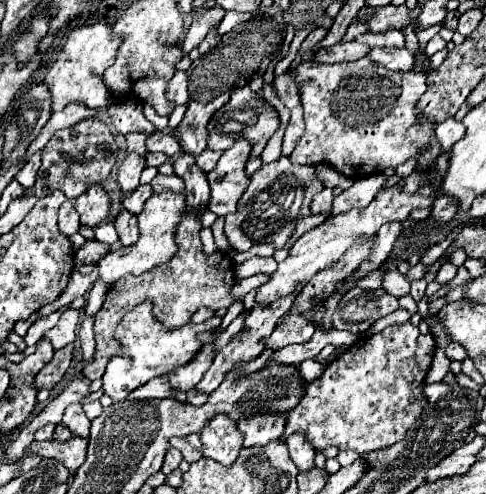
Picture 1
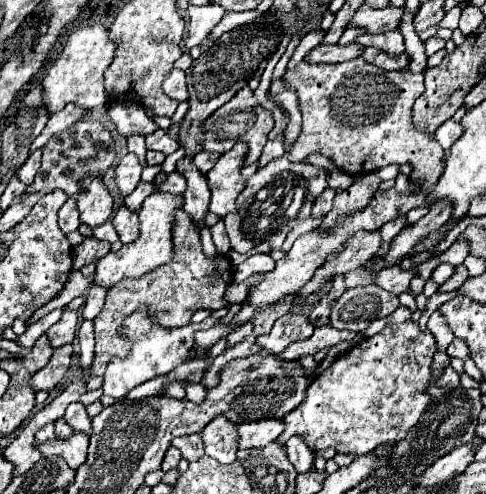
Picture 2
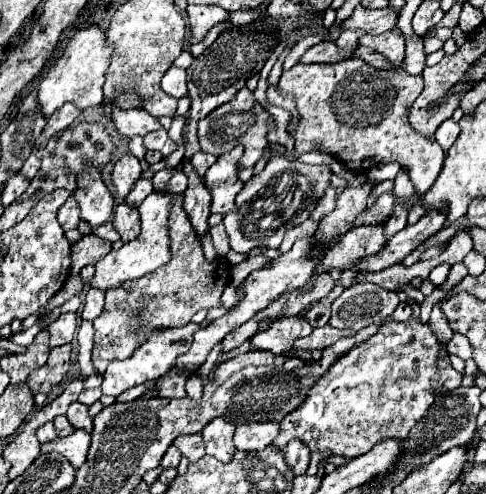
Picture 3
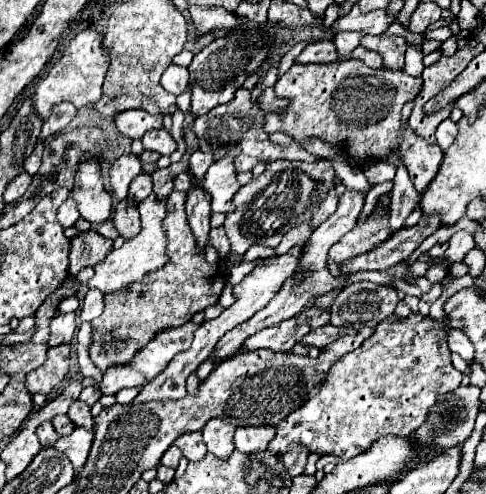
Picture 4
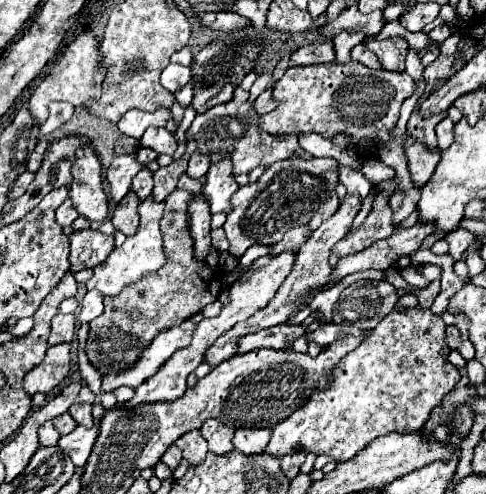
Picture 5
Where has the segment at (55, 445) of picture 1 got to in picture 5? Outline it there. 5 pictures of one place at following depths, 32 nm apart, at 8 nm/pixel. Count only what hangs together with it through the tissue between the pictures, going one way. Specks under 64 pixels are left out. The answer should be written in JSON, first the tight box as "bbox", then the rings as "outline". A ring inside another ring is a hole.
{"bbox":[58,424,98,468],"outline":[[[94,424],[92,428],[76,426],[72,434],[62,436],[58,440],[58,448],[70,456],[76,468],[82,468],[92,452],[92,444],[96,442],[96,432],[98,432],[98,424]]]}

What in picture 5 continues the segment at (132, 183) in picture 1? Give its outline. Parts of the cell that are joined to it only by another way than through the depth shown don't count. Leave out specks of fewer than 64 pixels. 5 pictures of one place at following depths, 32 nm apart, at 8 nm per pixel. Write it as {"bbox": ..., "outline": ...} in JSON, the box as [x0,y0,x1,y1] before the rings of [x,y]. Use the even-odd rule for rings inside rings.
{"bbox":[108,154,142,202],"outline":[[[124,154],[112,160],[108,168],[108,186],[110,186],[110,198],[114,202],[120,202],[128,192],[132,178],[142,170],[142,164],[136,160],[134,154]]]}

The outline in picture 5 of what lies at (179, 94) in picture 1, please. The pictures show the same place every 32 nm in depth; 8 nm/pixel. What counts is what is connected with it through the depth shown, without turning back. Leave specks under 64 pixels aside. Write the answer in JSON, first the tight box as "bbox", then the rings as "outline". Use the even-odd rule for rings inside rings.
{"bbox":[162,64,190,92],"outline":[[[170,64],[166,66],[166,70],[162,72],[162,86],[168,90],[168,92],[178,92],[184,84],[190,82],[190,68],[184,68],[184,66],[178,66],[178,64]]]}

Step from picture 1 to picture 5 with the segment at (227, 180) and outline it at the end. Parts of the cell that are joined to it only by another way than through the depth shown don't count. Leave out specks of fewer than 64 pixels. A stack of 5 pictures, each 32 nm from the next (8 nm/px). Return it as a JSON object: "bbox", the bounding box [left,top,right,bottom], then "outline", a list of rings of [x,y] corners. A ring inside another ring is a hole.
{"bbox":[202,156,240,214],"outline":[[[230,156],[212,164],[208,174],[206,174],[202,196],[208,200],[212,214],[214,212],[226,212],[228,214],[232,210],[230,198],[240,188],[234,180],[234,174],[232,174],[232,160],[228,160],[228,158]]]}

